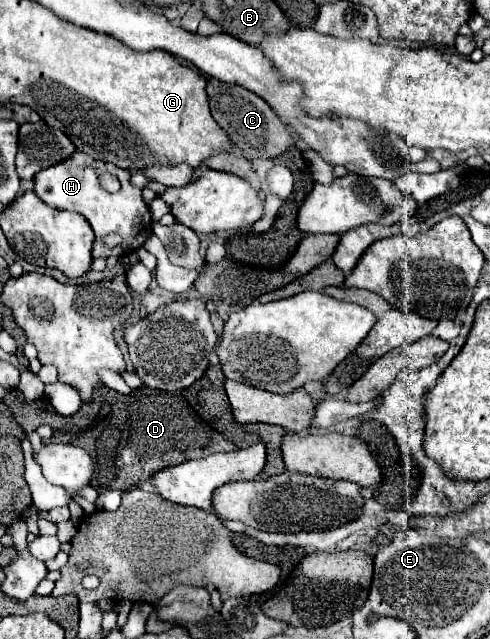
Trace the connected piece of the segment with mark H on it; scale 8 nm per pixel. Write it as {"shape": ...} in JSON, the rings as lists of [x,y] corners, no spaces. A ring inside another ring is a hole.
{"shape":[[[76,150],[68,160],[58,162],[50,168],[44,168],[40,174],[36,174],[34,178],[34,192],[40,196],[40,200],[44,200],[48,206],[56,208],[56,210],[74,210],[78,214],[82,214],[94,234],[96,234],[96,242],[92,248],[92,256],[124,256],[136,248],[140,248],[146,238],[152,236],[152,216],[150,216],[150,208],[148,204],[142,200],[142,190],[130,184],[130,172],[124,168],[118,168],[110,162],[102,162],[102,160],[94,160],[88,154]],[[102,172],[112,172],[118,176],[122,188],[114,194],[106,192],[100,188],[98,184],[98,176]],[[108,234],[120,234],[122,236],[122,244],[108,248],[104,244],[104,236]]]}

